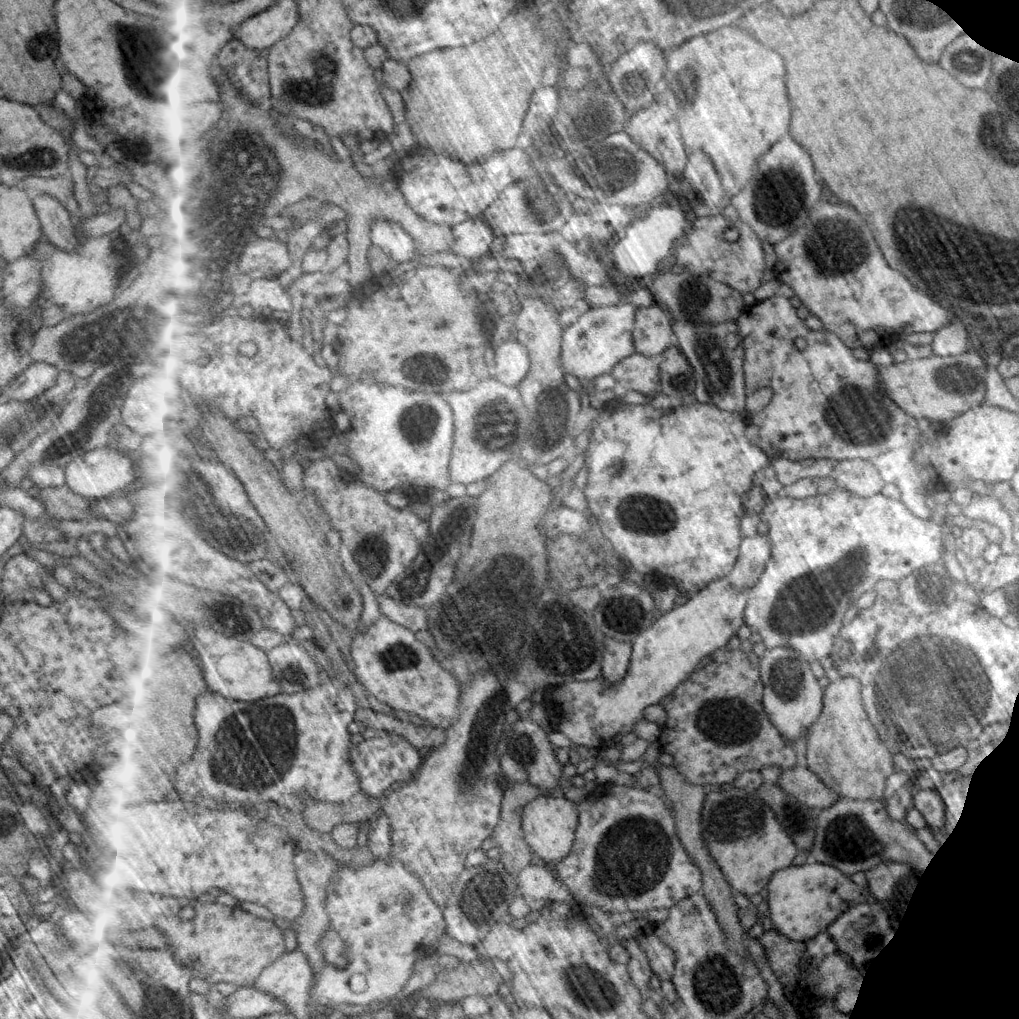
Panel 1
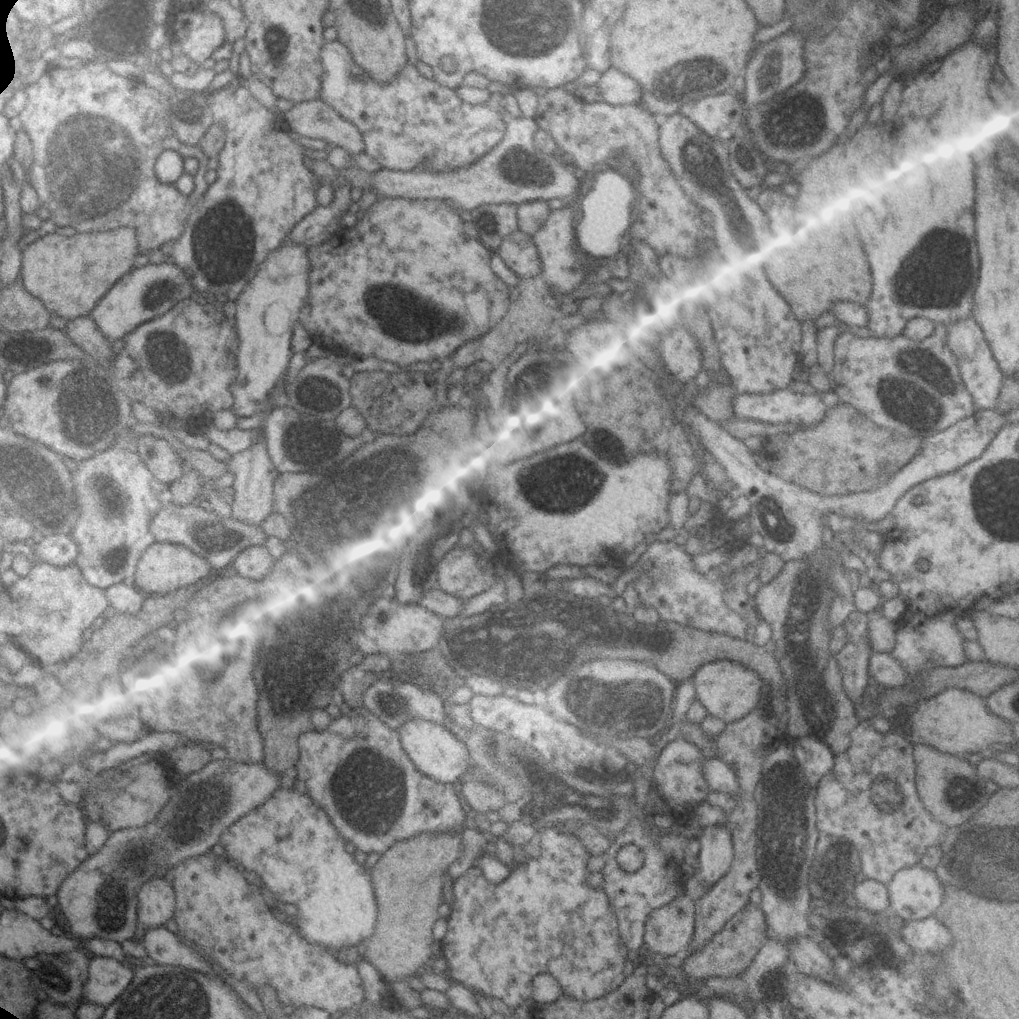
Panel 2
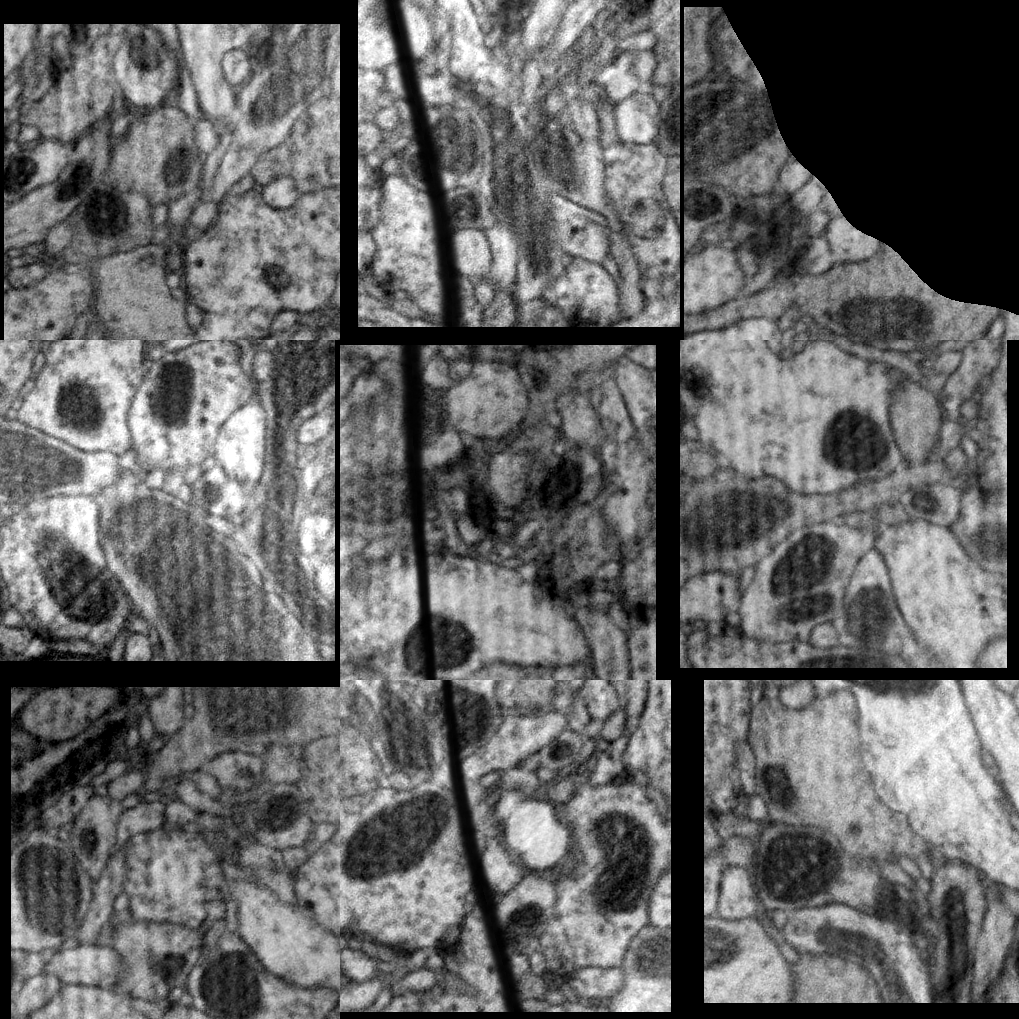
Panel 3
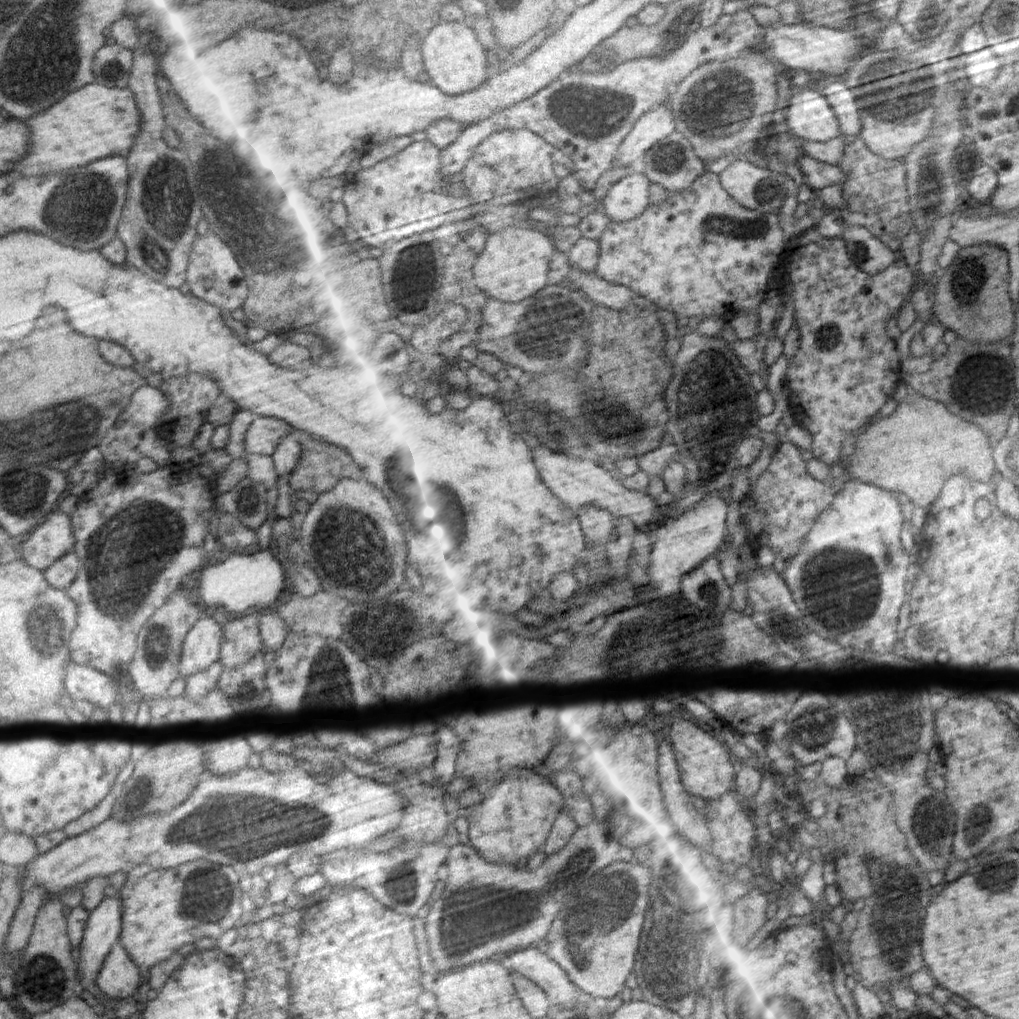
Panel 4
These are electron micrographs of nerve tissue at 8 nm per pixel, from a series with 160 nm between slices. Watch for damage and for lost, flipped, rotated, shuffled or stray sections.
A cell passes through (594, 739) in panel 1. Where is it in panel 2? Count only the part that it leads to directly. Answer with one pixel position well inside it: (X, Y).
(268, 305)

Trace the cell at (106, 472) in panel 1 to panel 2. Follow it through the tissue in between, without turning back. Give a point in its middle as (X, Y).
(720, 776)

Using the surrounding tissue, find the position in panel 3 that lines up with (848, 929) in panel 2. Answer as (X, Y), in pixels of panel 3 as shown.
(549, 106)

